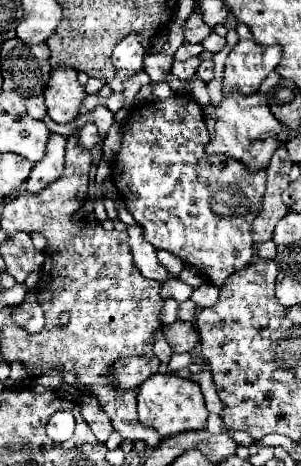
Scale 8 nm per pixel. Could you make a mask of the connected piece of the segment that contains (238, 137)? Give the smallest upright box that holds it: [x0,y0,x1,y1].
[206,89,284,171]

